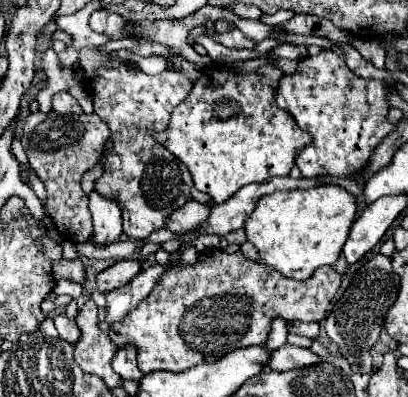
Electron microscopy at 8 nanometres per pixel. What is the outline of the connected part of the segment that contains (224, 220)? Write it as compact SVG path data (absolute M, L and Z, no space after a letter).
M291 176L269 178L267 182L243 186L243 190L239 190L227 202L223 202L219 206L213 206L209 220L205 224L201 224L197 230L201 234L219 234L219 236L225 236L225 234L229 234L229 232L239 230L239 228L245 226L247 214L251 214L251 210L255 208L255 204L259 202L261 196L277 192L277 190L299 190L299 188L305 190L305 188L313 188L313 186L317 186L315 178L295 180Z

